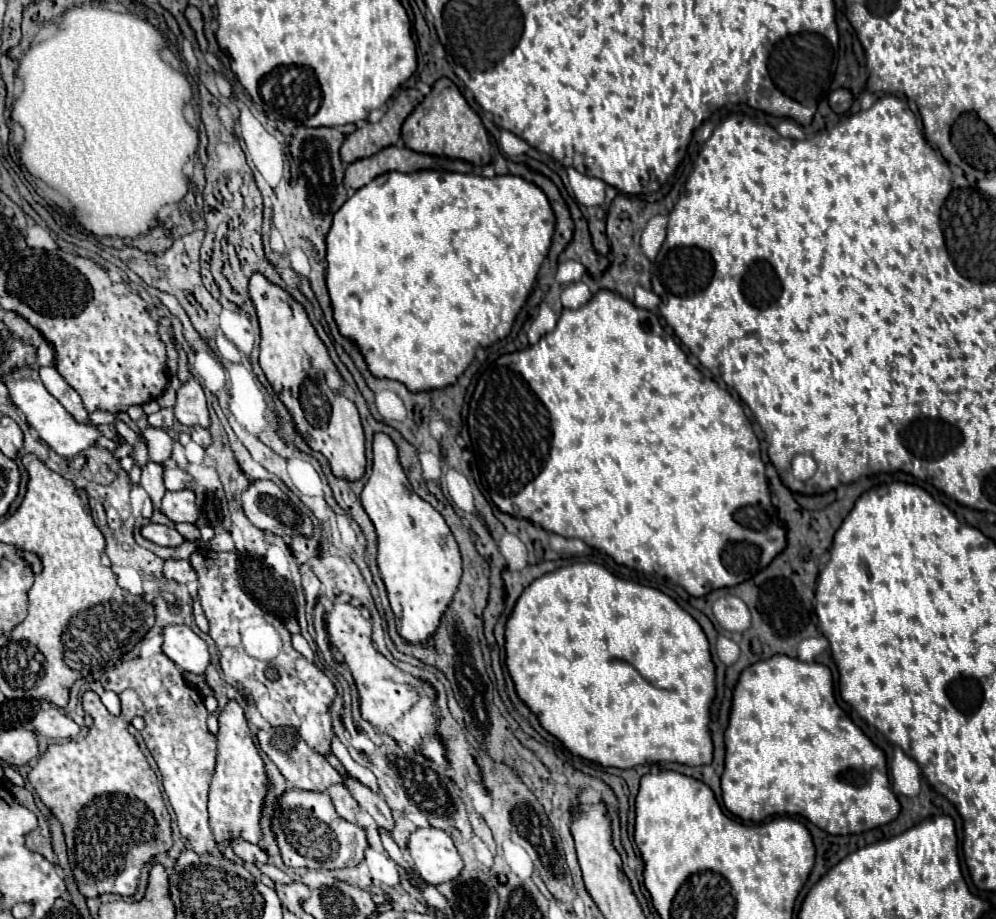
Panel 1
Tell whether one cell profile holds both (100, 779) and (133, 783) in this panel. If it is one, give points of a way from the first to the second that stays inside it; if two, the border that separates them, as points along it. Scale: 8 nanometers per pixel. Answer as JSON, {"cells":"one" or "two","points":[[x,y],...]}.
{"cells":"one","points":[[117,779]]}

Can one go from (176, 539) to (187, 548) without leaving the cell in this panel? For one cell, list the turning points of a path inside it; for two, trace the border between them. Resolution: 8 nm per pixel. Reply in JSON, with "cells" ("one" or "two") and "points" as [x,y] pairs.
{"cells":"two","points":[[141,528],[142,536],[151,540],[154,544],[158,544],[158,546],[176,547],[181,546],[185,541]]}

